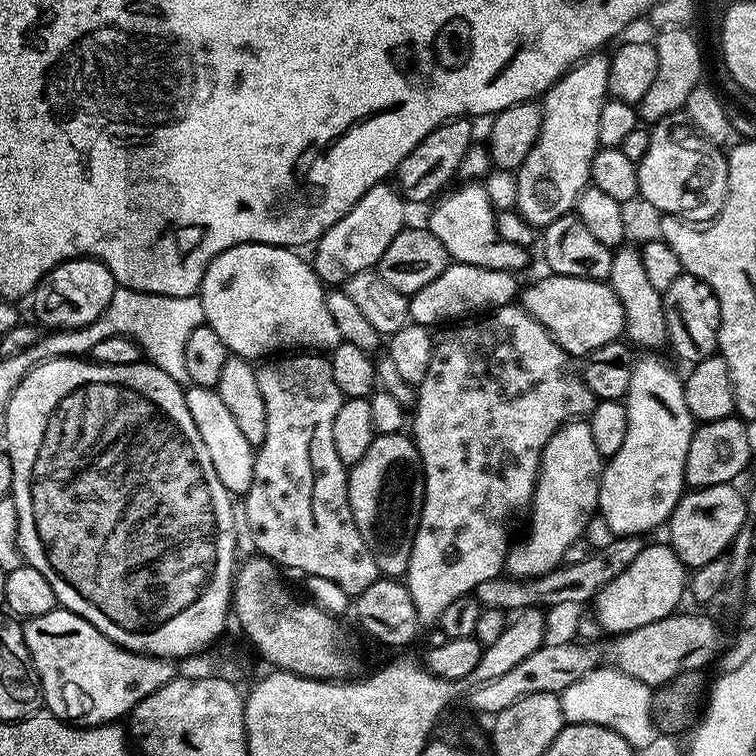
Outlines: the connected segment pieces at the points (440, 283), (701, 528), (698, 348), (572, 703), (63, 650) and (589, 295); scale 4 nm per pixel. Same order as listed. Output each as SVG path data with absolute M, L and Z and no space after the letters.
M453 263L434 282L430 282L409 299L409 317L415 324L434 328L445 322L462 320L500 308L517 297L516 280L517 277L511 272Z
M729 484L710 485L709 488L693 488L685 491L666 525L667 543L684 563L685 569L695 570L706 562L721 559L732 547L732 540L742 530L748 518L745 493Z
M682 274L674 278L670 290L666 290L662 295L670 348L682 359L688 360L689 365L717 355L720 343L720 307L714 290L710 290L710 286L697 276Z
M601 666L559 693L559 698L567 723L606 726L620 734L632 748L639 750L647 746L650 739L652 694L653 689L649 685L622 674L617 668Z
M57 606L53 612L23 621L26 646L40 679L42 704L58 719L77 726L95 726L127 717L142 698L154 694L176 675L171 659L130 652L115 644L78 614Z
M544 274L528 289L521 291L519 303L530 313L573 358L583 358L590 350L606 346L624 336L624 311L618 294L614 294L612 285L602 280L570 278Z

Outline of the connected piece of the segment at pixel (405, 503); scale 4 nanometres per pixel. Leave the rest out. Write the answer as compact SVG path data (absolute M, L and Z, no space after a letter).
M395 432L372 439L370 450L348 472L348 501L378 570L388 578L403 577L424 501L424 467L411 435Z

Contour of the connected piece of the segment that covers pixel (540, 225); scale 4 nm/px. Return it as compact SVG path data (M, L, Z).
M593 54L577 60L561 80L552 83L542 97L544 117L538 142L526 162L516 169L517 212L530 222L533 228L543 230L550 222L569 215L576 207L581 192L589 187L590 162L594 158L598 142L598 118L602 106L609 99L608 62L604 54Z

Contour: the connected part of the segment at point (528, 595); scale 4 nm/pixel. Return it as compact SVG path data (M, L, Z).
M617 536L609 539L609 544L597 547L586 558L586 562L564 564L544 576L533 576L526 580L517 580L507 574L501 574L482 582L475 590L475 598L481 609L500 608L506 614L515 613L523 608L549 606L560 602L576 602L581 606L595 601L597 594L618 574L622 574L638 558L644 549L645 541L638 536Z

